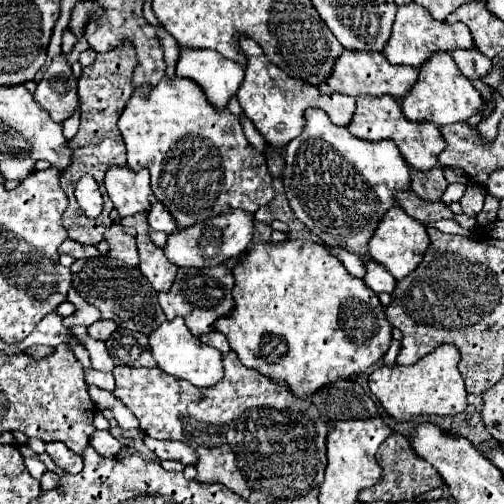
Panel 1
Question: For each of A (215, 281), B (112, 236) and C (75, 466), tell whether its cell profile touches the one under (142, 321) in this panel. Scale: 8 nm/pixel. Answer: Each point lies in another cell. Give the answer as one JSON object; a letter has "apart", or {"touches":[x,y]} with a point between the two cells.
{"A":{"touches":[161,307]},"B":{"touches":[121,261]},"C":"apart"}

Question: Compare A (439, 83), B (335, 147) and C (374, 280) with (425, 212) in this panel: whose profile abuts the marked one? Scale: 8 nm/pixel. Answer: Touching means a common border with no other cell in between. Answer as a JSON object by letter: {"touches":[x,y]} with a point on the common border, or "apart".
{"A":"apart","B":{"touches":[399,193]},"C":"apart"}

